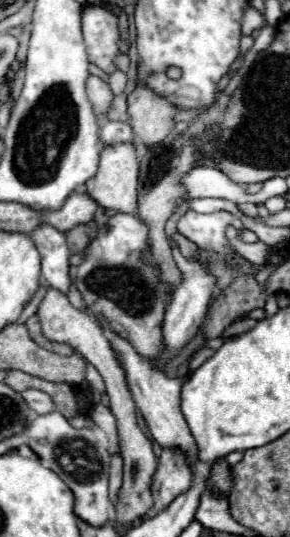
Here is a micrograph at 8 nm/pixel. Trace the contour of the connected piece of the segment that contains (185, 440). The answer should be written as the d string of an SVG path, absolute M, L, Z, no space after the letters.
M107 331L109 339L111 339L111 345L115 347L115 351L119 351L119 359L123 363L123 369L127 373L127 383L129 383L129 389L133 393L133 399L135 399L135 405L139 407L139 411L143 413L145 421L147 421L147 427L149 427L149 433L151 437L161 445L161 447L169 447L169 449L177 449L181 451L189 465L195 467L195 463L199 461L197 457L197 445L195 445L195 439L187 427L187 421L183 419L183 413L179 409L179 391L181 391L181 385L183 385L183 379L169 379L163 371L159 371L153 363L149 363L147 359L143 359L125 339L119 339L115 333Z

